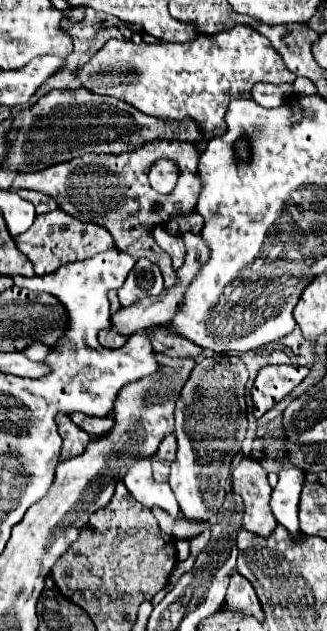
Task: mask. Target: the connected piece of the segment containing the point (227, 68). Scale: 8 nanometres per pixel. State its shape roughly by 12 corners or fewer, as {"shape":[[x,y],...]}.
{"shape":[[250,26],[182,44],[108,40],[88,92],[226,134],[230,100],[294,82]]}

